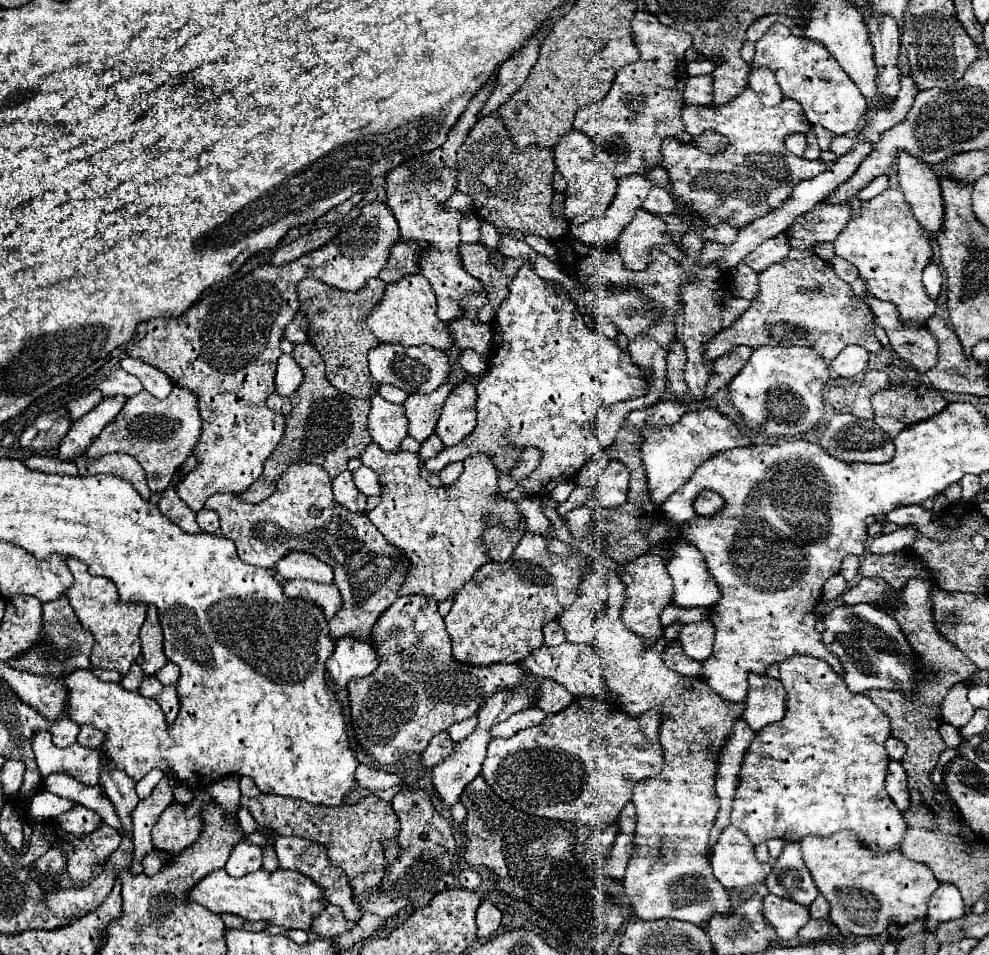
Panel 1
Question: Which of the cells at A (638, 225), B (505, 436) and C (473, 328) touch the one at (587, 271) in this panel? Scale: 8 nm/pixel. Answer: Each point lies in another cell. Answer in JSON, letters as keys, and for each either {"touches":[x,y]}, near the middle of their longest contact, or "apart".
{"A":{"touches":[650,259]},"B":{"touches":[642,376]},"C":"apart"}

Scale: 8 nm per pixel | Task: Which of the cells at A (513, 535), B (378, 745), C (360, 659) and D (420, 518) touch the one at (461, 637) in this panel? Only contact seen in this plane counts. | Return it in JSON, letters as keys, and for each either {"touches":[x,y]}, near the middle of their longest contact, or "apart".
{"A":{"touches":[513,551]},"B":{"touches":[469,662]},"C":"apart","D":{"touches":[469,579]}}

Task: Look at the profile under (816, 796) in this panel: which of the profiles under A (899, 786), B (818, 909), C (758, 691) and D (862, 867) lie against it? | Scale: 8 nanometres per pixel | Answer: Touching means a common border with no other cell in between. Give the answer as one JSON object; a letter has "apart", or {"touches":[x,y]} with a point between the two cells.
{"A":{"touches":[887,790]},"B":"apart","C":{"touches":[785,707]},"D":{"touches":[857,839]}}

